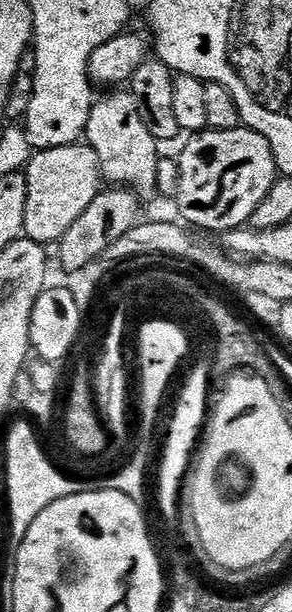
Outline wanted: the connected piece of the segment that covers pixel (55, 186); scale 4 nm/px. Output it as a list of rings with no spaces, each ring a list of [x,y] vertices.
[[[86,144],[36,150],[27,161],[25,173],[27,191],[23,233],[34,242],[57,244],[77,221],[77,216],[81,216],[81,212],[85,212],[99,195],[101,175],[97,152]]]

